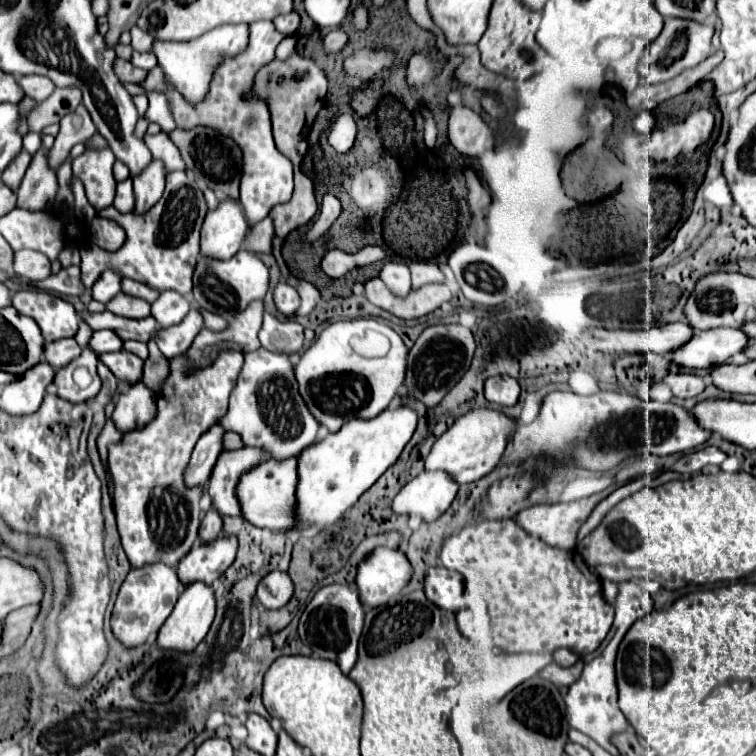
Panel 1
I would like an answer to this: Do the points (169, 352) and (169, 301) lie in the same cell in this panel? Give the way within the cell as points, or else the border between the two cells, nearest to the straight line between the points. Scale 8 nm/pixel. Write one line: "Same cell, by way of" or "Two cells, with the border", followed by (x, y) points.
Two cells, with the border (160, 328), (169, 328), (170, 326), (180, 324), (180, 322), (184, 320), (184, 318), (187, 317), (187, 315), (194, 309)

